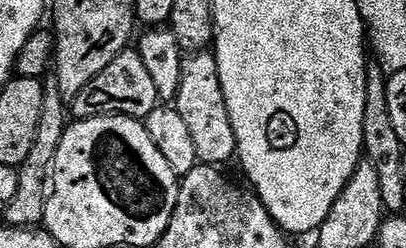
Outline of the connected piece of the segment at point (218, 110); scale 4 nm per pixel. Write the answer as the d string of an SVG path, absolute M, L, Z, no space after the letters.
M195 51L184 60L181 87L177 91L173 107L189 127L200 163L223 167L230 157L232 160L236 156L233 123L229 119L229 107L225 107L225 91L221 91L214 52Z

